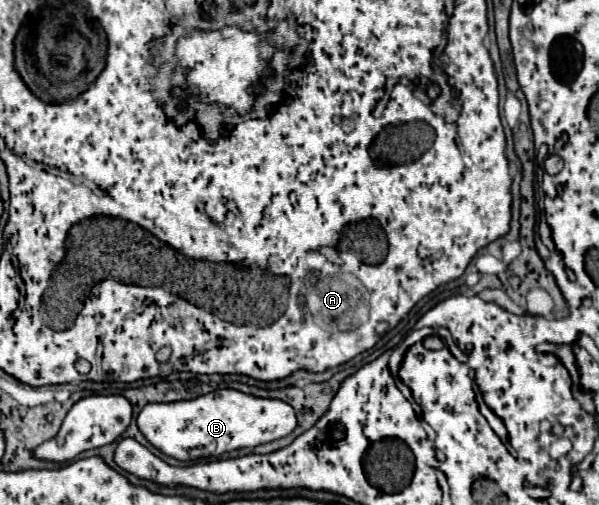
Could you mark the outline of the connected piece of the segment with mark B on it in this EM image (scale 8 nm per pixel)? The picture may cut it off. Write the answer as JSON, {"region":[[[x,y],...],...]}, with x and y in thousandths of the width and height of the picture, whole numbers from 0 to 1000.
{"region":[[[361,772],[324,792],[244,800],[229,824],[242,867],[270,897],[314,915],[334,903],[367,903],[397,887],[424,887],[481,863],[494,848],[487,804],[471,792],[424,788],[397,772]]]}

